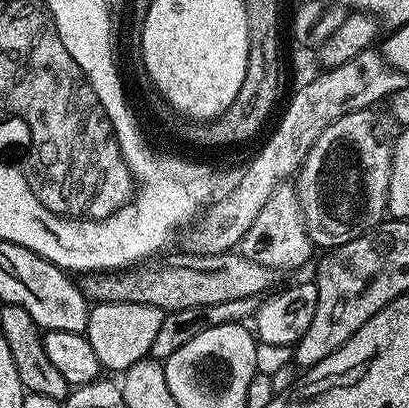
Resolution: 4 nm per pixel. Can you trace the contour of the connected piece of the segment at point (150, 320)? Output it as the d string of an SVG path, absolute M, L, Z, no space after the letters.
M100 301L91 308L86 324L86 338L96 351L103 370L124 371L140 359L150 356L152 342L164 323L166 313L148 303L124 303L123 301Z

